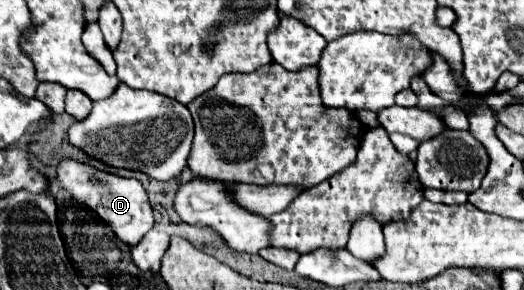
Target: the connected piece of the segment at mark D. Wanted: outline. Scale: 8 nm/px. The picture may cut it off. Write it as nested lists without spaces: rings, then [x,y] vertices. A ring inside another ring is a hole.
[[[62,160],[58,166],[58,180],[80,204],[92,208],[108,226],[112,226],[116,236],[130,246],[136,246],[144,238],[144,234],[154,226],[148,194],[142,188],[142,184],[134,178],[100,174],[92,182],[92,180],[88,180],[88,166],[86,164],[80,164],[74,160]],[[62,164],[74,164],[74,166],[62,166]]]

